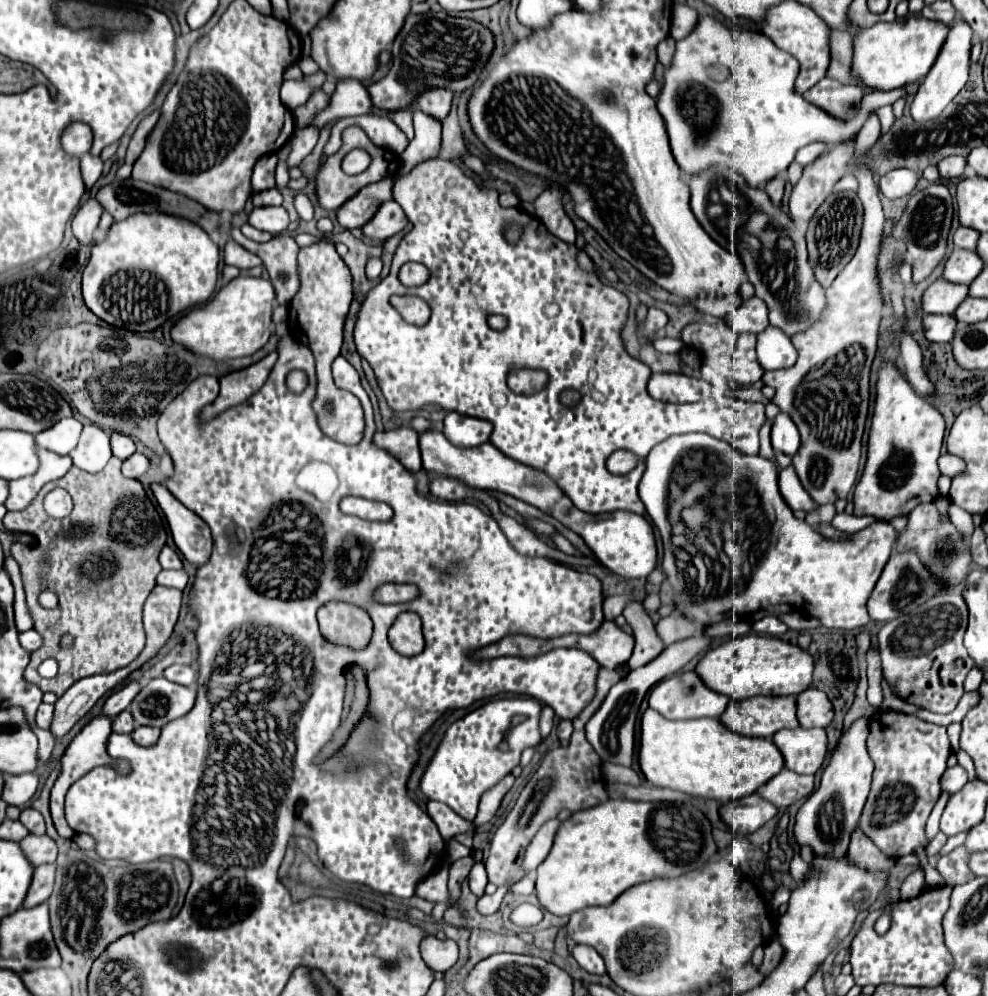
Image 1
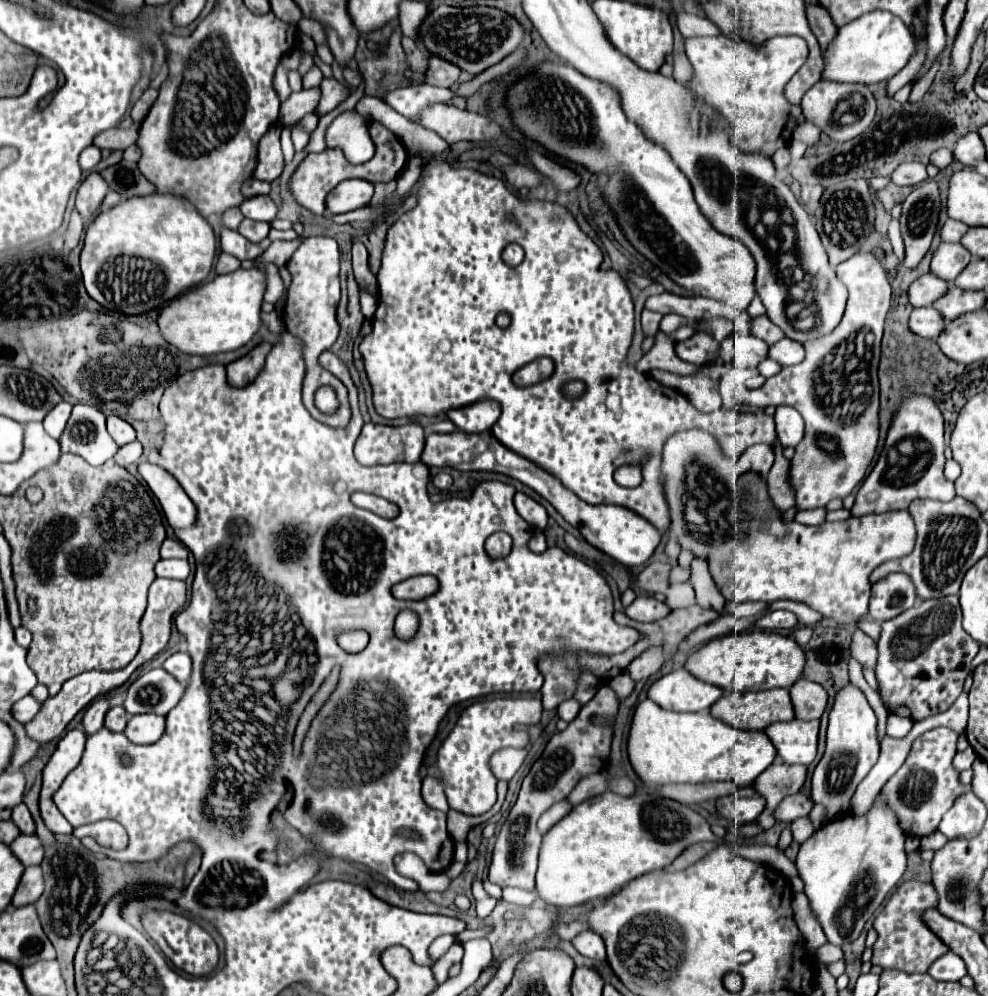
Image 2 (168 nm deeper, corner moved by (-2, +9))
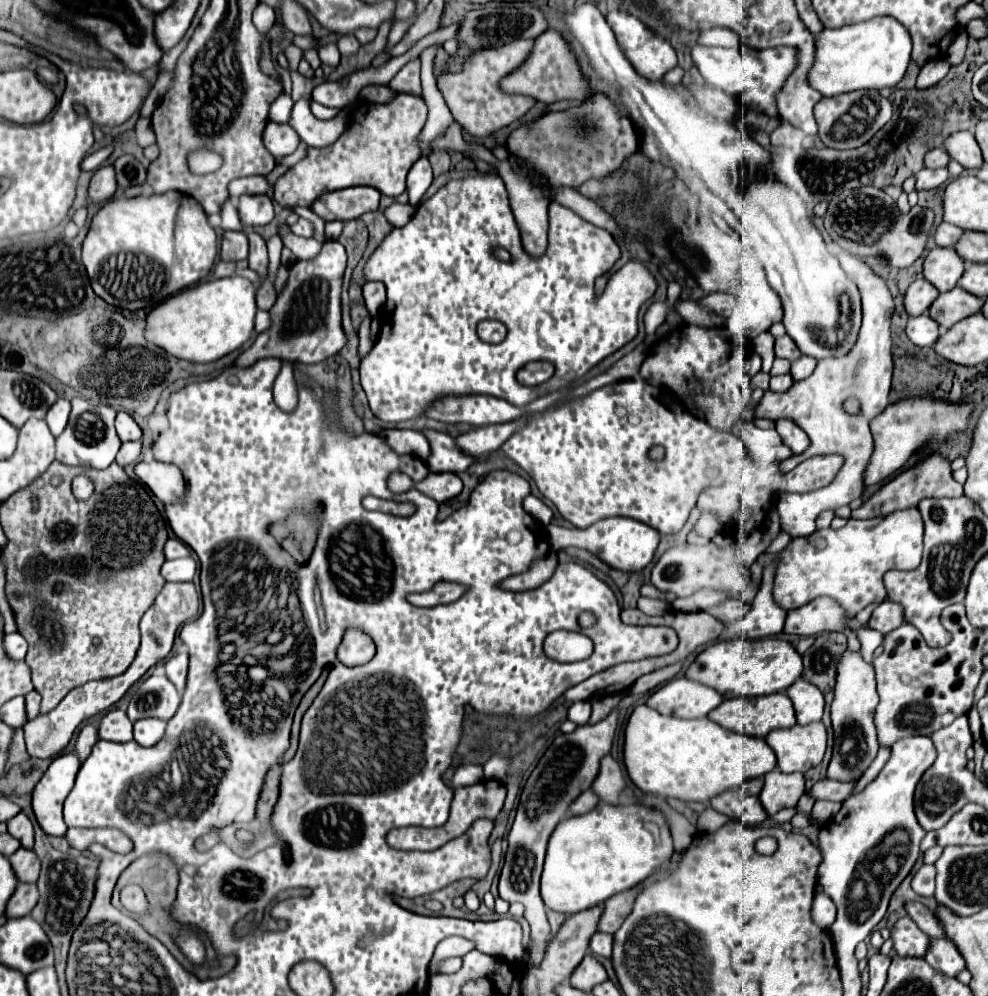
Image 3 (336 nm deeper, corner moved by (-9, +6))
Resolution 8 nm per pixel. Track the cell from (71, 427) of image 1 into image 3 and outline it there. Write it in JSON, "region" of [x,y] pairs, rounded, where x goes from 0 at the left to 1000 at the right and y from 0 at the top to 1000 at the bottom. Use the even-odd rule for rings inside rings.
{"region":[[[59,400],[57,406],[49,412],[49,416],[47,416],[47,426],[51,428],[51,434],[53,434],[55,438],[61,438],[61,436],[65,434],[65,428],[69,426],[71,412],[73,412],[73,408],[71,408],[71,404],[65,402],[65,400]]]}

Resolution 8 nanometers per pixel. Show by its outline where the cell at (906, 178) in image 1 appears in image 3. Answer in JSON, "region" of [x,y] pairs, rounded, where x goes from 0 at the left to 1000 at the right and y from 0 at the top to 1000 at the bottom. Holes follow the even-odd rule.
{"region":[[[933,169],[925,179],[927,179],[927,191],[943,191],[960,181],[960,171],[957,169],[949,169],[949,171]]]}

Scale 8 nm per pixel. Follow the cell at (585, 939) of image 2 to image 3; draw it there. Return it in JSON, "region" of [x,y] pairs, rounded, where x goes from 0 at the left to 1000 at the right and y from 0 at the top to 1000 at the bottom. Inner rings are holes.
{"region":[[[603,936],[603,938],[597,942],[597,954],[599,954],[603,960],[617,962],[617,960],[619,960],[619,938]]]}

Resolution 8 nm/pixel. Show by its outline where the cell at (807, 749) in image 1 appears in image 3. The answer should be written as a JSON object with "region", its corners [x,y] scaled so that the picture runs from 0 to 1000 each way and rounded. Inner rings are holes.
{"region":[[[832,725],[787,731],[775,739],[775,745],[783,753],[787,761],[787,771],[791,775],[816,775],[828,769],[834,761],[836,731]]]}

